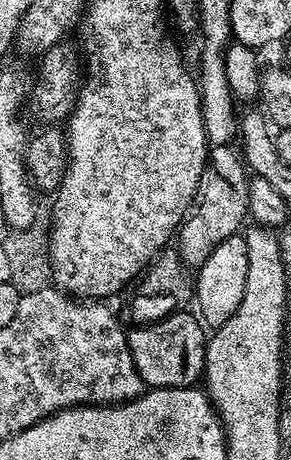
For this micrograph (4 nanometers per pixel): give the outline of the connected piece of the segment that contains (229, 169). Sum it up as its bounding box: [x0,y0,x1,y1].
[178,145,250,268]

